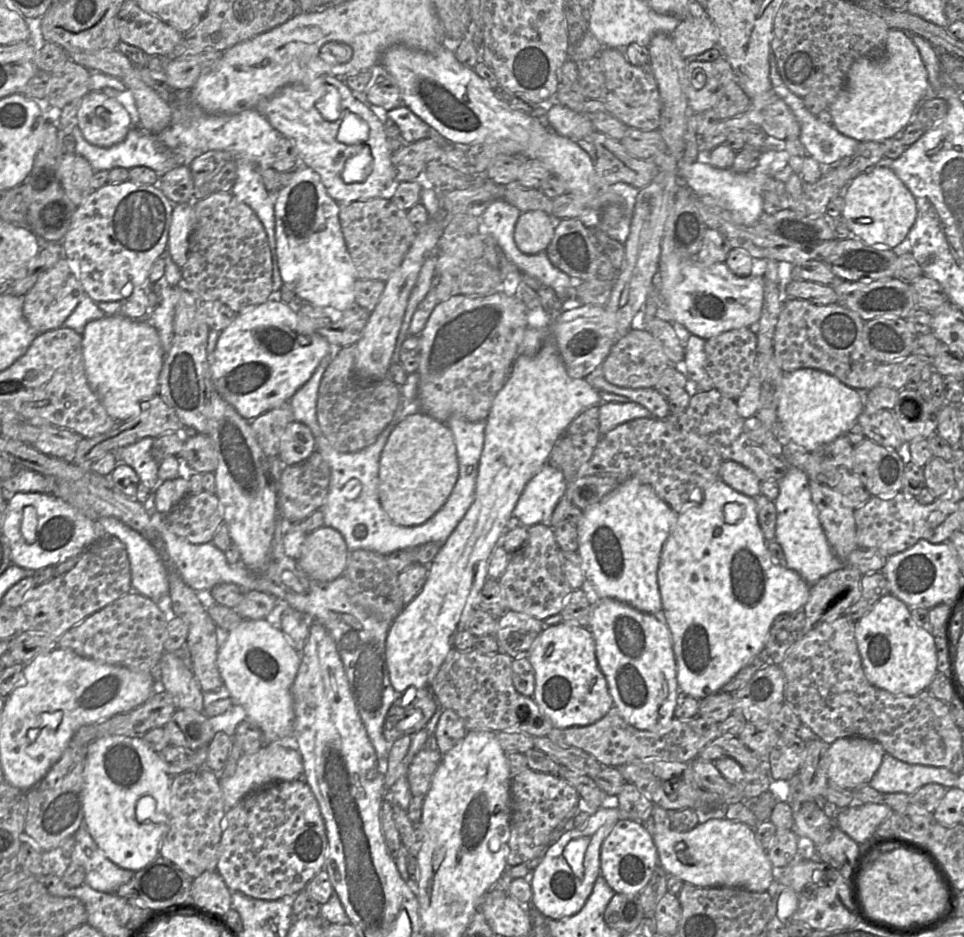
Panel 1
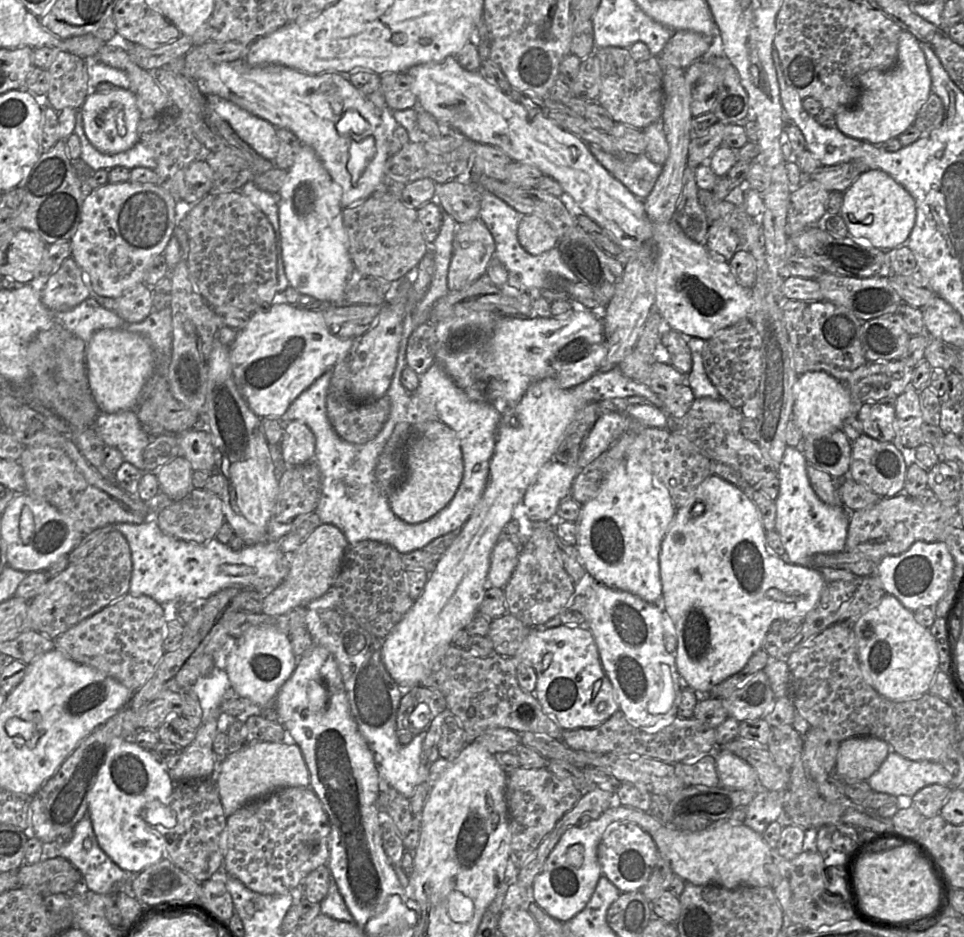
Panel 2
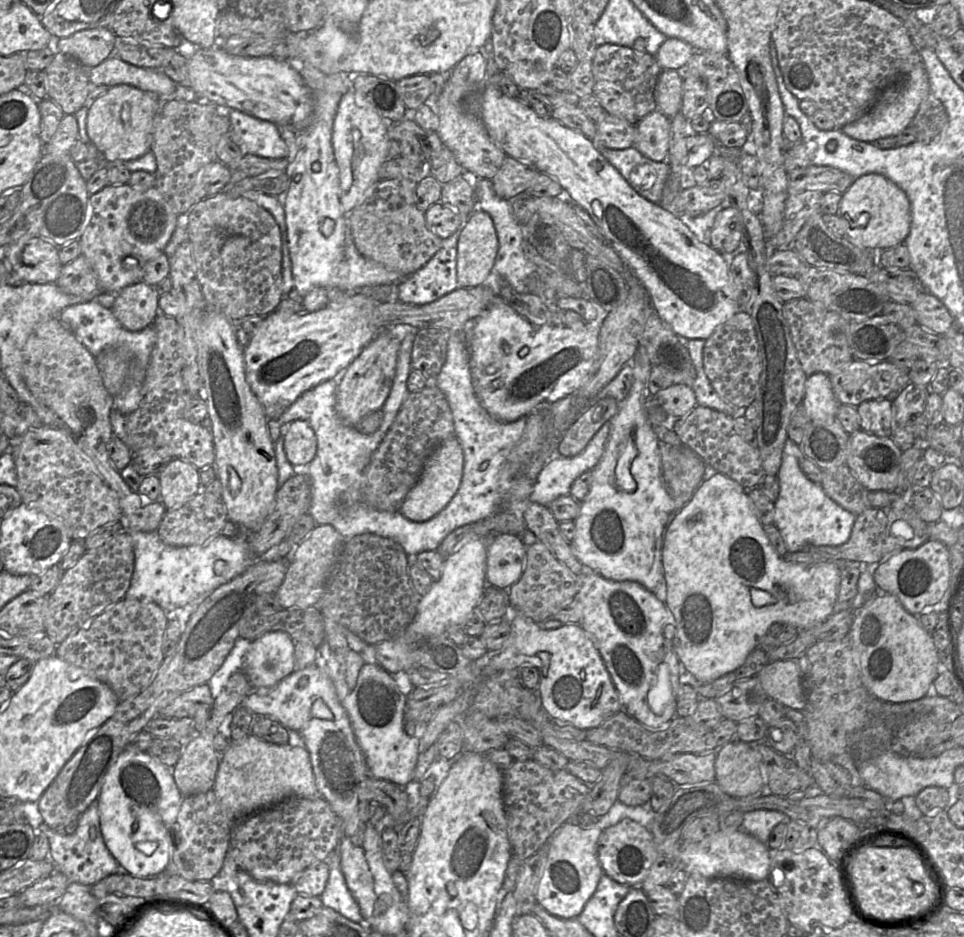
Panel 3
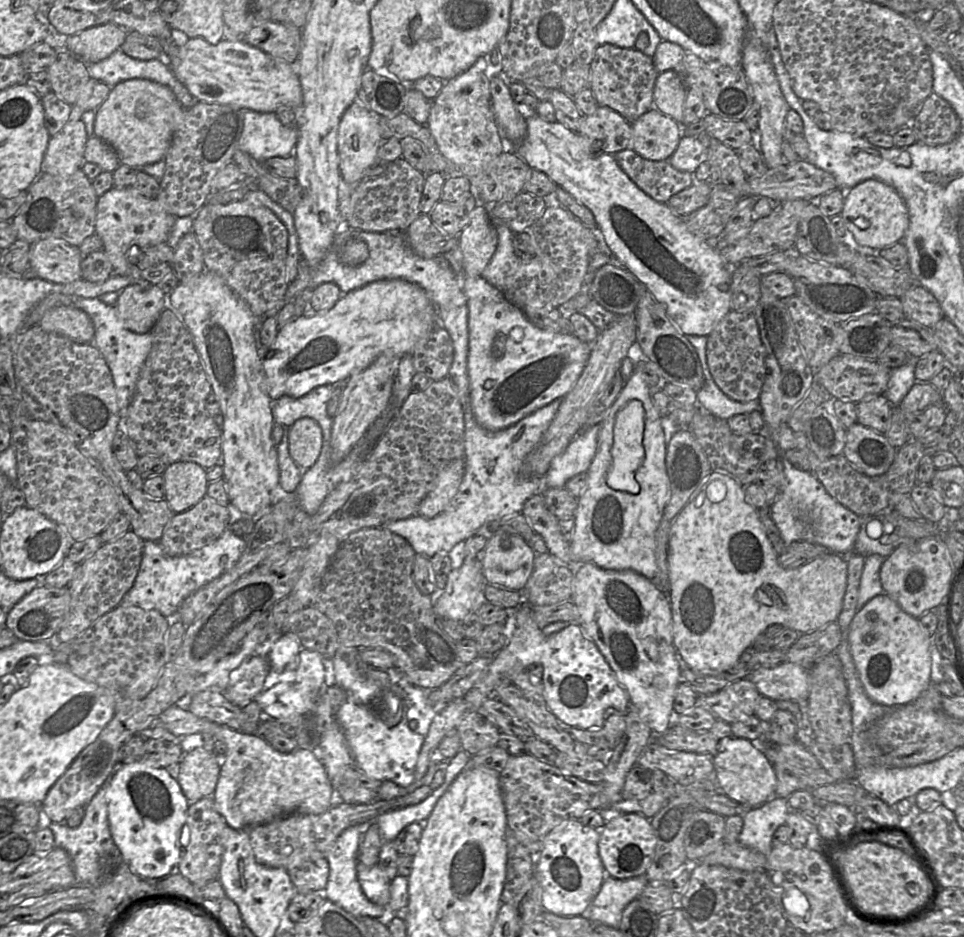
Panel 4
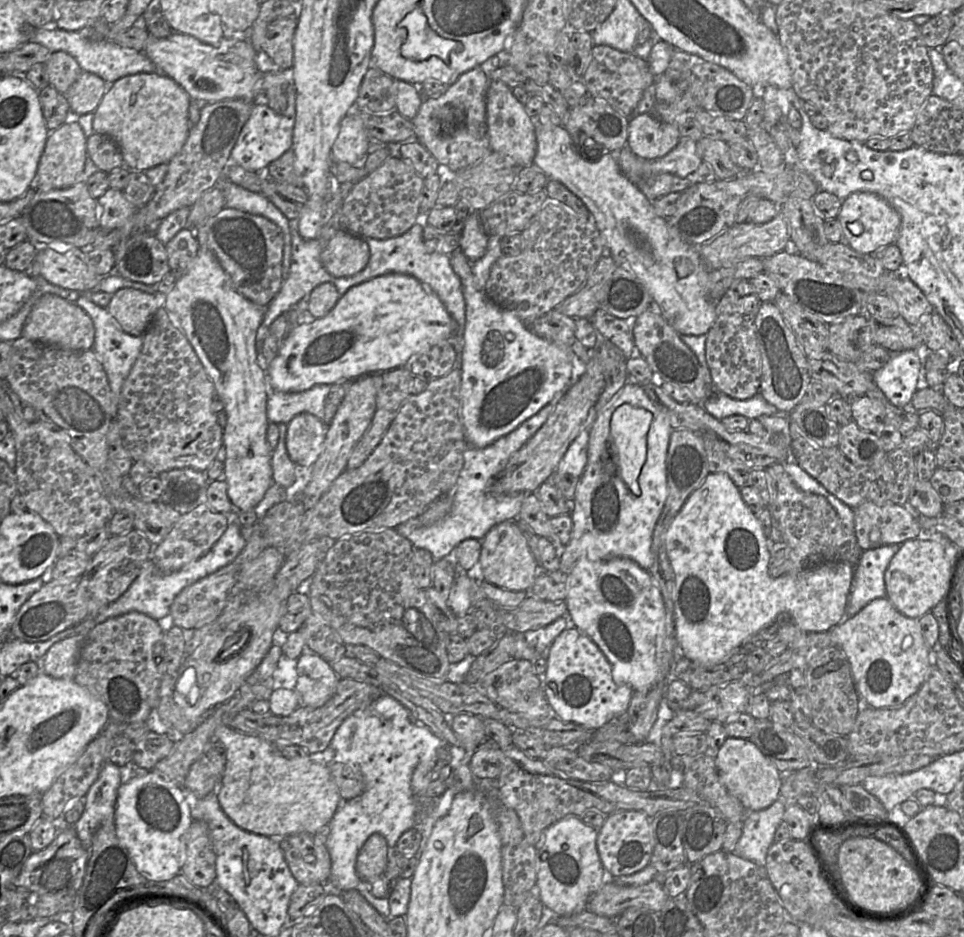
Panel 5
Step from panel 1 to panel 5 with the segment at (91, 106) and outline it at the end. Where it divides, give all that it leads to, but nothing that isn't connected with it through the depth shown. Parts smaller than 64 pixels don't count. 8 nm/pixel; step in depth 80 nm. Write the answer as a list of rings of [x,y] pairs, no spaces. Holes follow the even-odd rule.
[[[139,73],[115,81],[94,111],[94,133],[106,135],[119,147],[125,167],[143,172],[167,163],[180,152],[189,133],[191,98],[162,73]]]

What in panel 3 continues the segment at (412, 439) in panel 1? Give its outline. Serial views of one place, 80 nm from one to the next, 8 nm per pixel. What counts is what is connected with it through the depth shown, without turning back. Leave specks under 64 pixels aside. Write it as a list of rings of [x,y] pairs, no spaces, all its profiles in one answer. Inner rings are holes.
[[[456,436],[442,441],[427,458],[420,478],[402,502],[399,512],[414,522],[424,522],[438,514],[454,497],[464,467],[462,447]]]

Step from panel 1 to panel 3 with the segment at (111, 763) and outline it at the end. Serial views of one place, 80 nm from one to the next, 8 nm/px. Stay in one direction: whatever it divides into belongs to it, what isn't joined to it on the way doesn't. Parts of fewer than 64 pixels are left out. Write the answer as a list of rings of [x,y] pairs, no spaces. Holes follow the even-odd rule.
[[[126,748],[105,775],[97,798],[100,829],[106,847],[127,873],[140,877],[156,877],[162,874],[173,855],[172,828],[177,820],[183,794],[179,791],[169,768],[148,752]]]

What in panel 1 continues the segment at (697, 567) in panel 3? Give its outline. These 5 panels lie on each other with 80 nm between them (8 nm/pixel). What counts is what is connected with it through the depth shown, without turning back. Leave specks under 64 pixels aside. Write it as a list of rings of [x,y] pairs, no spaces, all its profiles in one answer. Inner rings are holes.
[[[721,479],[716,480],[705,491],[695,493],[692,503],[680,514],[677,514],[675,527],[665,542],[661,553],[658,584],[662,610],[673,638],[679,690],[698,700],[720,692],[722,687],[741,669],[747,666],[757,653],[766,648],[767,639],[775,617],[781,613],[792,613],[803,608],[810,594],[810,585],[796,571],[774,561],[767,549],[767,541],[758,521],[755,499],[734,490]]]

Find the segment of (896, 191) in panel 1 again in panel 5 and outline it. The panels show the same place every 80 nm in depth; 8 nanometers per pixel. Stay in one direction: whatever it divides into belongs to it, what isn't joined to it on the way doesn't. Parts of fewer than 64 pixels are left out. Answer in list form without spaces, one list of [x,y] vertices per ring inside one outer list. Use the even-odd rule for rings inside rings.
[[[854,192],[842,201],[836,217],[843,230],[843,241],[863,254],[874,254],[895,243],[901,227],[899,212],[884,198],[870,192]]]

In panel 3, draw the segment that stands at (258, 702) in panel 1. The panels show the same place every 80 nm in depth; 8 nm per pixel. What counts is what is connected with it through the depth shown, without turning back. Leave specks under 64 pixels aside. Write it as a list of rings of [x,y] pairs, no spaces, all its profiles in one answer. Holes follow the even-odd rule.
[[[282,631],[269,632],[251,642],[244,667],[254,690],[273,688],[295,671],[295,642]]]

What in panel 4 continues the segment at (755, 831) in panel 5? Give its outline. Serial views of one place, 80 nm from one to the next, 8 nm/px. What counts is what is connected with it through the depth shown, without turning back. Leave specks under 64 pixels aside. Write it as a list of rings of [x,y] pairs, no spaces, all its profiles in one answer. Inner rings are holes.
[[[775,795],[764,804],[748,809],[743,814],[738,842],[768,857],[773,834],[780,825],[786,823],[788,812],[787,798]]]

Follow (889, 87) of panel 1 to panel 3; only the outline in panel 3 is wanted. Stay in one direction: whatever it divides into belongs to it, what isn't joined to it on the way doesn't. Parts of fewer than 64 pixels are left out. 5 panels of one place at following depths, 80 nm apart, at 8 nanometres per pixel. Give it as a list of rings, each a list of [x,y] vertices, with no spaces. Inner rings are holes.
[[[923,61],[918,63],[898,88],[887,91],[875,107],[858,120],[842,127],[847,136],[862,142],[873,142],[884,137],[895,137],[909,127],[920,104],[930,94],[929,79]]]

